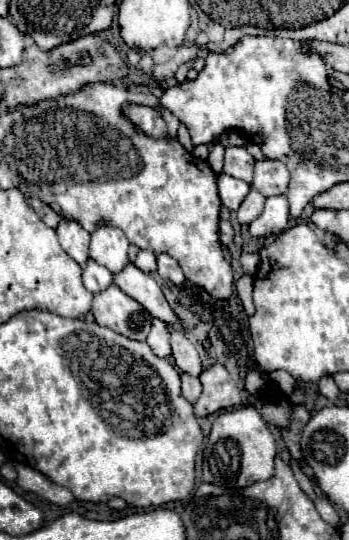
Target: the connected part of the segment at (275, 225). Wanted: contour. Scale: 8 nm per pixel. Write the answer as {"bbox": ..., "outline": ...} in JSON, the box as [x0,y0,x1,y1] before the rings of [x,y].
{"bbox":[249,196,289,238],"outline":[[[271,196],[265,202],[265,210],[249,224],[249,234],[253,238],[277,236],[287,228],[289,222],[289,202],[285,196]]]}

